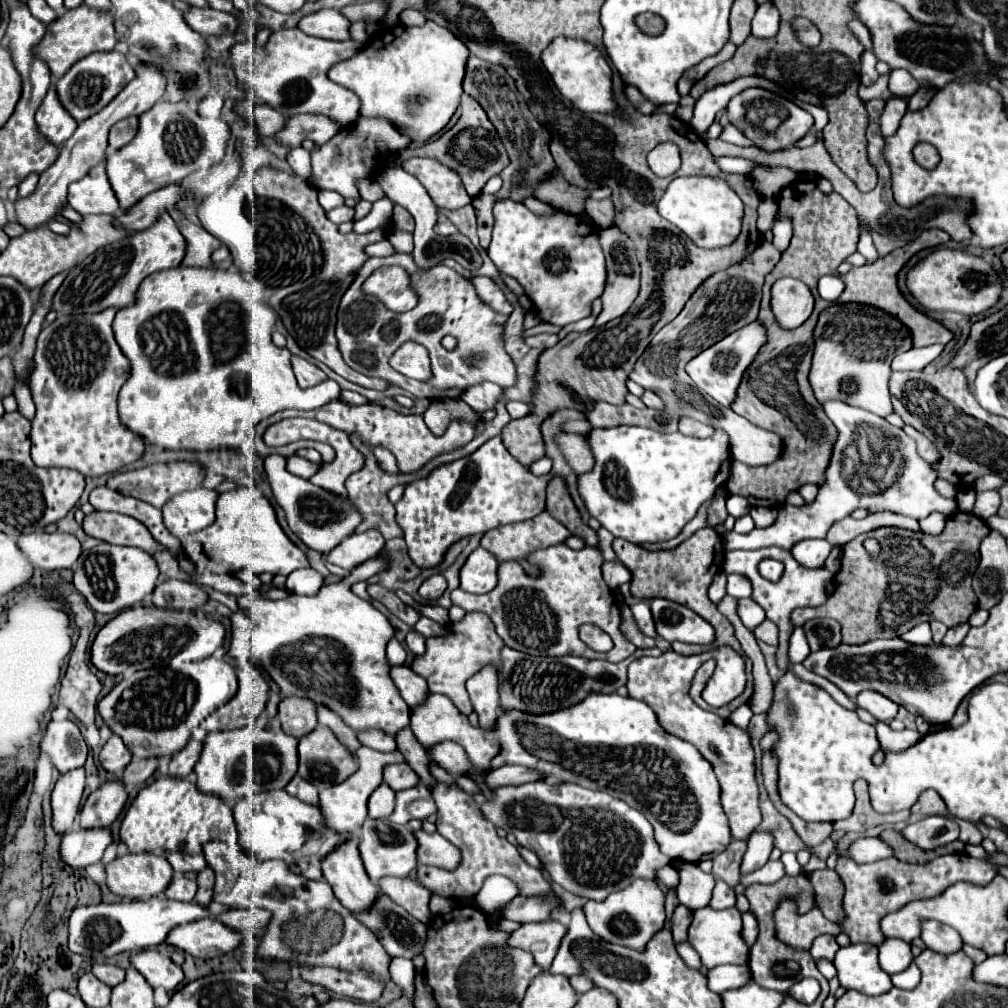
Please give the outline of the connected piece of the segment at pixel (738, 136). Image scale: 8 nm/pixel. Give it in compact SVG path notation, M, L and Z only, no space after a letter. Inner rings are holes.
M732 124L724 126L724 132L722 132L720 138L726 140L726 142L732 142L732 144L736 144L736 146L752 146L752 144L754 144L750 138L746 138L746 136L744 136L736 126L732 126Z

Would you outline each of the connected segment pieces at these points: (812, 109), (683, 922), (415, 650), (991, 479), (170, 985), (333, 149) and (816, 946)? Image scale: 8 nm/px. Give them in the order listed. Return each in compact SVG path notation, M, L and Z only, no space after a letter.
M808 104L808 112L814 116L814 130L822 130L826 124L828 124L828 114L826 114L826 110L824 108L818 108L818 106L812 106L812 104Z
M678 904L674 908L672 914L672 934L674 934L674 942L684 942L688 938L688 926L692 922L692 912L690 908L686 908L684 904Z
M410 630L408 636L406 636L406 646L410 648L410 652L412 652L414 656L418 656L418 654L424 652L424 640L426 640L426 638L424 638L420 632Z
M988 474L986 476L978 478L975 481L974 488L978 491L997 490L1005 483L1006 481L998 476L998 474Z
M154 948L132 954L130 964L148 980L152 988L162 986L166 990L174 990L184 980L182 968L176 966L168 956L162 956Z
M358 116L356 122L344 126L330 142L318 146L318 150L312 152L312 180L320 190L334 190L344 198L360 198L356 186L358 180L376 180L386 160L408 148L410 142L412 140L408 136L398 132L392 120Z
M824 934L824 936L816 936L816 942L812 942L812 948L810 948L810 954L818 960L818 958L828 958L832 960L840 946L836 944L834 936L830 934Z

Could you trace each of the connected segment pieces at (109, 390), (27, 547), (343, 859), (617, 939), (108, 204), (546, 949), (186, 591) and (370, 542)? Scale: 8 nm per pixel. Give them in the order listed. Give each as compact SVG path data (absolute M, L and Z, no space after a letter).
M104 310L100 314L58 316L52 324L42 328L34 354L34 370L30 384L36 402L36 416L32 420L32 460L36 466L74 468L84 476L102 476L108 472L116 472L122 466L128 466L144 456L144 438L126 428L118 418L118 392L130 376L130 360L122 354L120 346L114 340L114 316L116 310Z
M32 532L20 536L18 548L32 562L32 566L44 570L70 568L82 552L78 538L64 532Z
M346 834L344 842L322 858L322 874L330 884L334 896L350 912L364 912L380 894L364 872L358 852L358 836Z
M636 880L626 890L614 892L602 902L588 900L582 910L584 910L586 920L594 934L604 938L606 942L630 946L634 950L644 950L648 938L652 938L652 934L656 934L656 930L662 930L664 920L666 920L664 892L658 888L658 884L654 880L652 882Z
M106 160L90 168L90 172L68 186L68 204L84 214L114 214L118 206L118 198L106 176Z
M552 920L552 922L538 922L538 924L532 922L532 924L522 924L516 932L512 932L508 942L510 942L510 946L528 950L536 958L536 964L540 964L542 970L548 970L550 964L552 964L552 960L554 960L554 956L556 956L556 952L558 952L558 948L560 948L560 942L562 942L564 936L566 936L566 926L560 924L560 922L556 922L556 920Z
M166 580L158 584L152 592L152 602L158 608L200 610L200 606L206 600L208 600L206 592L188 580Z
M366 530L362 534L352 534L348 540L344 540L338 546L338 550L326 556L326 560L338 564L340 568L352 570L354 566L360 566L362 562L378 556L382 548L384 548L382 534L378 530Z

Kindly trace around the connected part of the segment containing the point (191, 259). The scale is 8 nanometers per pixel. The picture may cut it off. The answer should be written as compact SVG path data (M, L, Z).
M172 210L170 216L188 242L188 254L182 266L212 266L210 254L220 246L220 240L208 234L198 222L192 222L182 210Z

